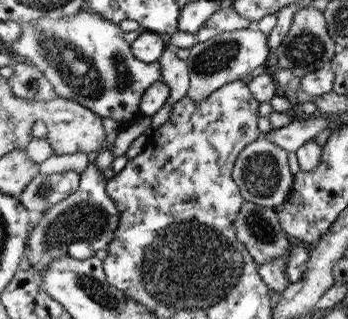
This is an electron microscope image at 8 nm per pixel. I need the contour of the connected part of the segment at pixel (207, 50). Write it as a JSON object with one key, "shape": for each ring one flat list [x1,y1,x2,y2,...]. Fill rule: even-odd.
{"shape":[[247,28,223,32,217,36,195,42,190,48,185,66,188,68,188,89,186,95,195,102,202,101,216,88,226,82,242,80,250,74,253,68,263,66,272,57,272,51,268,48,267,34,263,34,257,28]]}

